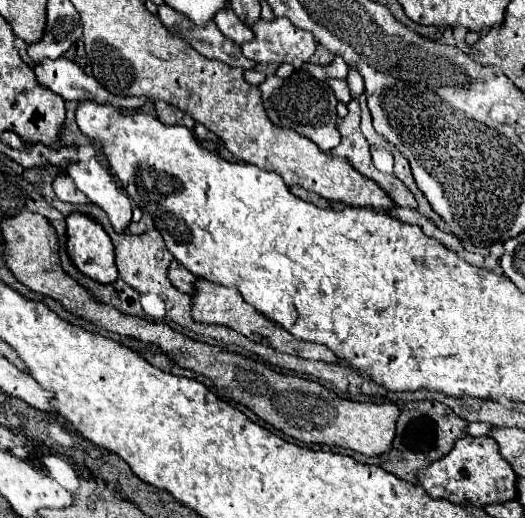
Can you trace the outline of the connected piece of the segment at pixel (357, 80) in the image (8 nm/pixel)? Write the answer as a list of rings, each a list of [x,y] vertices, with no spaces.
[[[349,67],[347,83],[349,83],[349,89],[351,89],[353,97],[359,97],[363,93],[363,77],[361,77],[361,73],[355,67]]]

